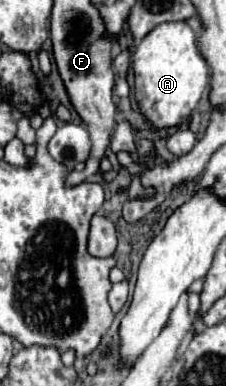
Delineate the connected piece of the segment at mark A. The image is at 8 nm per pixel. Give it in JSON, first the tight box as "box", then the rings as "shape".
{"box":[134,21,210,127],"shape":[[[168,21],[156,25],[134,51],[134,91],[138,97],[140,111],[156,125],[170,127],[190,115],[206,87],[210,85],[210,67],[200,53],[198,33],[188,21]]]}

